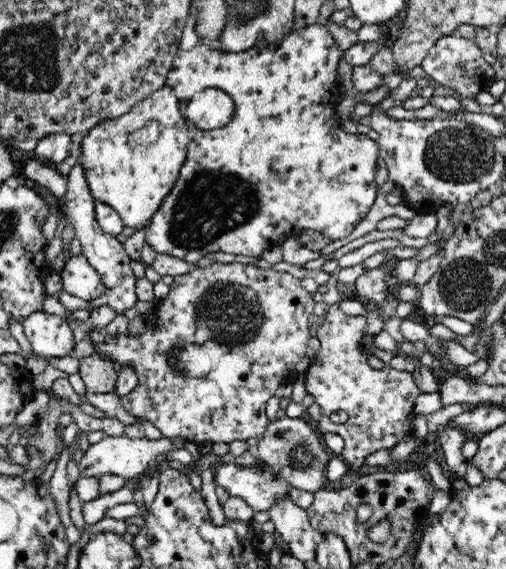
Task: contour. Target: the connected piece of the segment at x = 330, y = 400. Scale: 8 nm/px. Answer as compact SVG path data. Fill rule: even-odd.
M338 302L330 305L317 328L320 349L302 375L307 393L312 394L322 408L323 417L317 427L319 434L340 434L344 440L342 460L356 471L364 465L368 454L382 448L392 450L410 434L412 426L408 422L415 416L415 402L421 393L412 373L396 369L377 371L368 365L368 356L360 351L364 328L364 315L349 316L340 309ZM337 410L348 414L346 422L338 424L330 420Z

